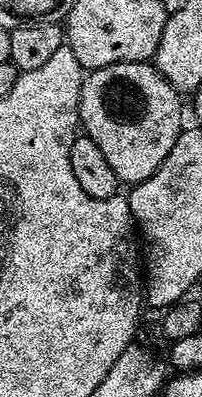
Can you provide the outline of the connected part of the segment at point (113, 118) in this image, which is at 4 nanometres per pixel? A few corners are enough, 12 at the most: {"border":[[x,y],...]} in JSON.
{"border":[[152,62],[81,80],[79,123],[118,184],[180,137],[179,92]]}

